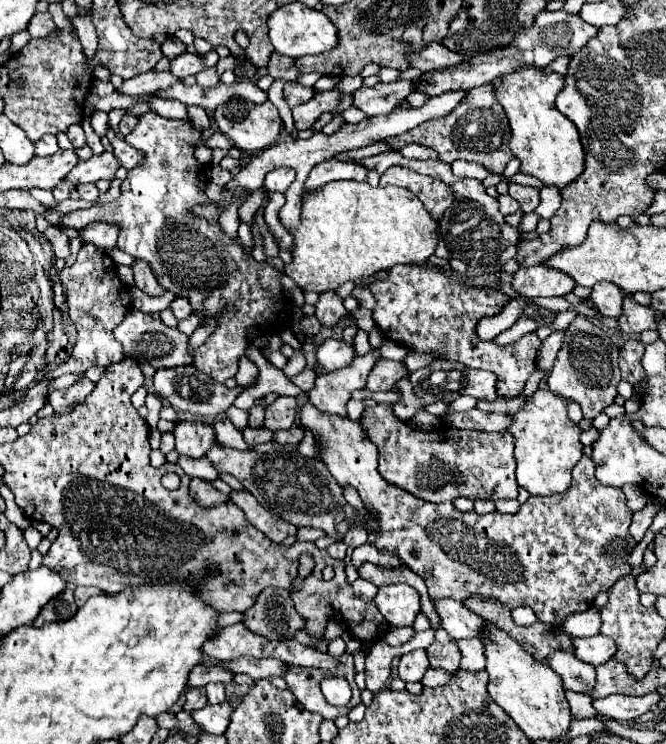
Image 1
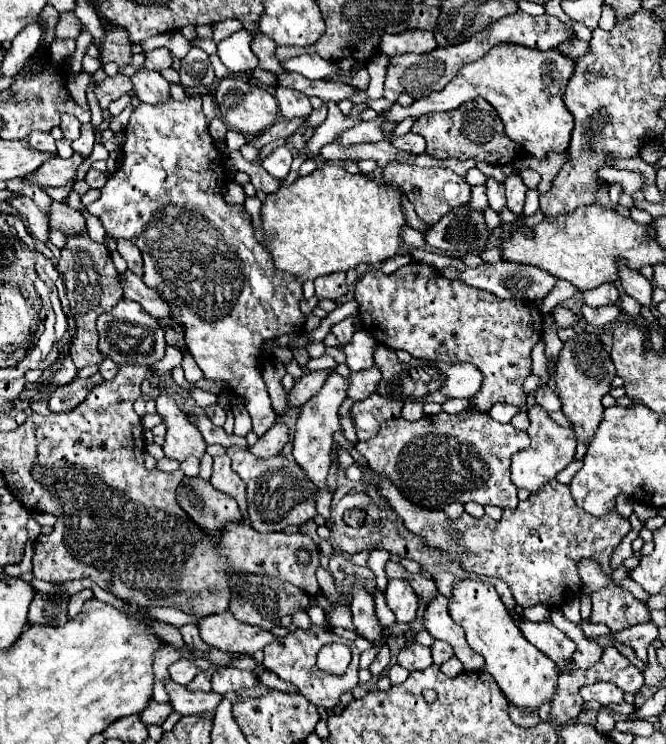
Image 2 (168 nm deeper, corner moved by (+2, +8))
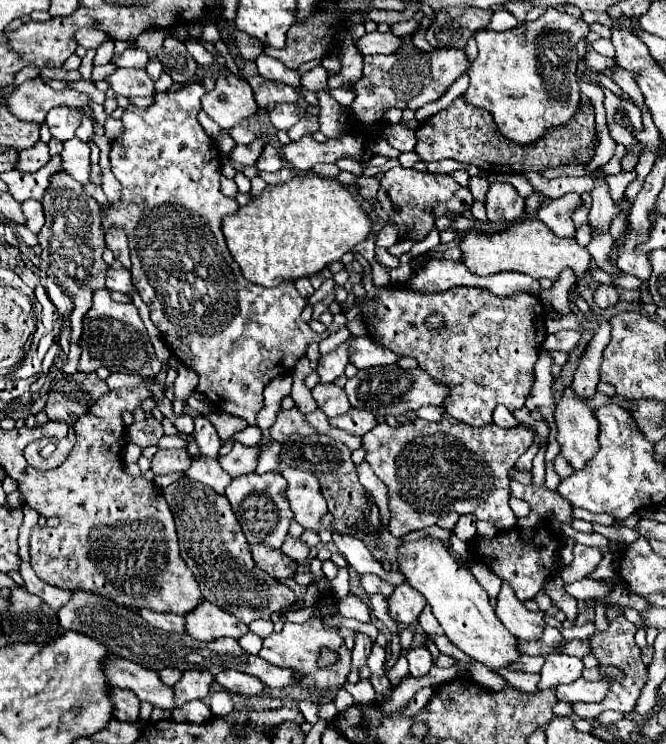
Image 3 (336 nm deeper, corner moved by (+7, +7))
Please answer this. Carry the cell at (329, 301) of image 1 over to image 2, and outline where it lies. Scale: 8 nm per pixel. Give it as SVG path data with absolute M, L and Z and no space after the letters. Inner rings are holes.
M344 272L316 278L314 280L314 284L316 284L316 296L318 298L330 298L330 300L342 298L348 292L344 280L346 280L346 274Z

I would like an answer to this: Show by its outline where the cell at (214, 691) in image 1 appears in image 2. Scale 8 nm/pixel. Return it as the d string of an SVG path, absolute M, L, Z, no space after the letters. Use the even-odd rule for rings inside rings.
M228 668L212 676L212 692L218 692L222 696L228 692L236 692L240 688L250 688L254 684L258 684L254 673L248 670L238 670L238 668Z

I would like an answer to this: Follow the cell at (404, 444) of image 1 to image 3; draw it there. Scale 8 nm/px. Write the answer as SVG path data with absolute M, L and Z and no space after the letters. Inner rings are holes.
M443 413L437 423L399 425L395 429L379 423L363 435L363 445L367 449L365 461L389 489L389 533L393 537L401 539L415 529L431 527L449 511L471 513L501 527L501 531L515 527L517 517L509 507L509 469L533 445L529 427L503 429L495 423L471 427Z

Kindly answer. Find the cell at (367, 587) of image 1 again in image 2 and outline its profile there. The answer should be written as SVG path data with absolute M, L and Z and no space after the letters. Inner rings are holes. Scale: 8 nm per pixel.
M354 582L350 586L350 592L352 592L352 620L354 620L358 634L370 642L380 640L382 626L376 622L374 600L372 600L370 592L358 582Z

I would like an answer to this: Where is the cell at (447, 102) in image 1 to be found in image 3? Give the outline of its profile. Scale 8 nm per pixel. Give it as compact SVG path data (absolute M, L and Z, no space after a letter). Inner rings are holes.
M547 9L539 19L503 33L491 29L475 33L479 57L469 67L471 85L463 97L467 103L491 111L497 129L515 143L525 145L545 137L547 129L563 125L579 109L577 43L585 39L587 33L589 25L583 19L557 9Z

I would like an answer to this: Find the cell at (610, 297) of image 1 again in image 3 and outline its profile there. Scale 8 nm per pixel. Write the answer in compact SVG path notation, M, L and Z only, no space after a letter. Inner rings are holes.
M599 285L597 287L597 291L595 291L595 303L601 309L615 307L617 301L619 301L619 295L617 295L617 289L613 285Z

